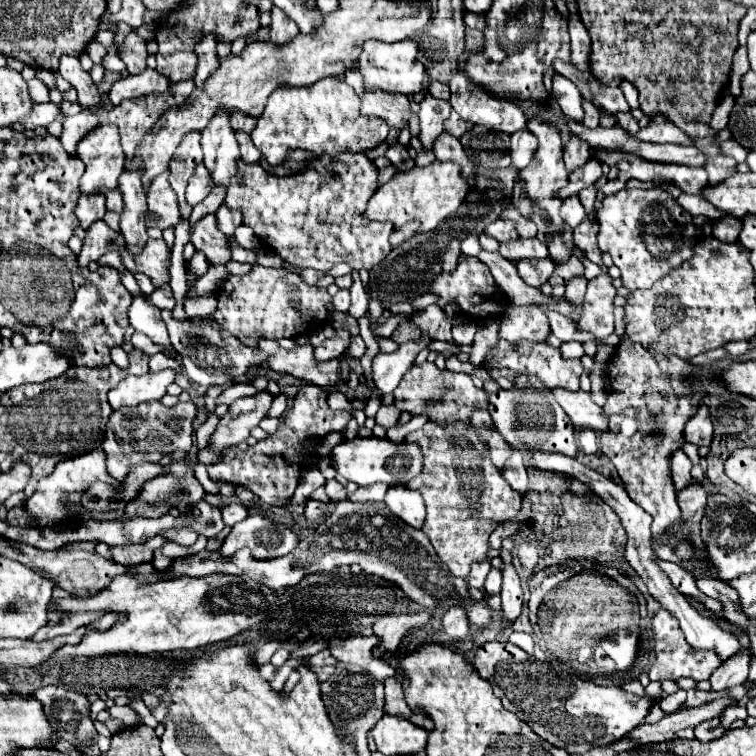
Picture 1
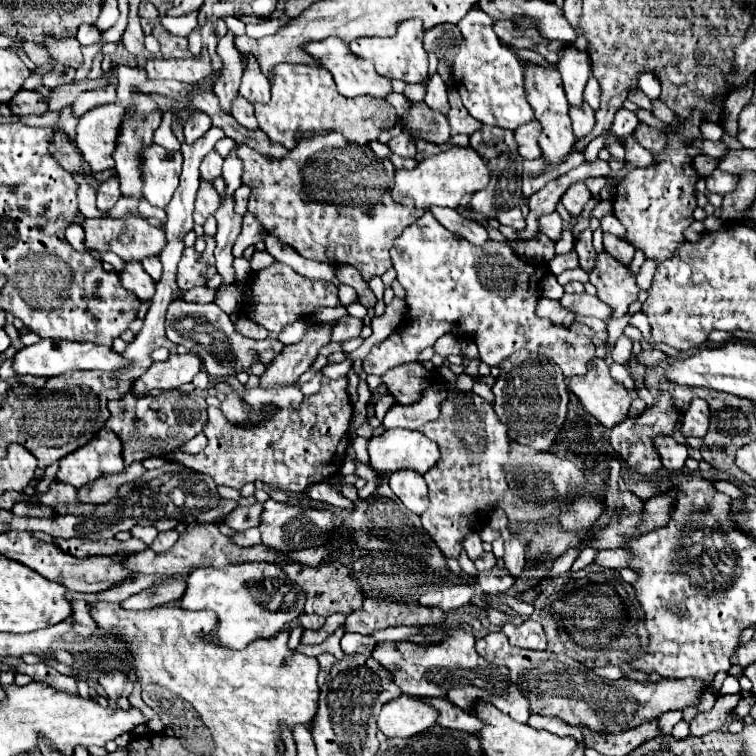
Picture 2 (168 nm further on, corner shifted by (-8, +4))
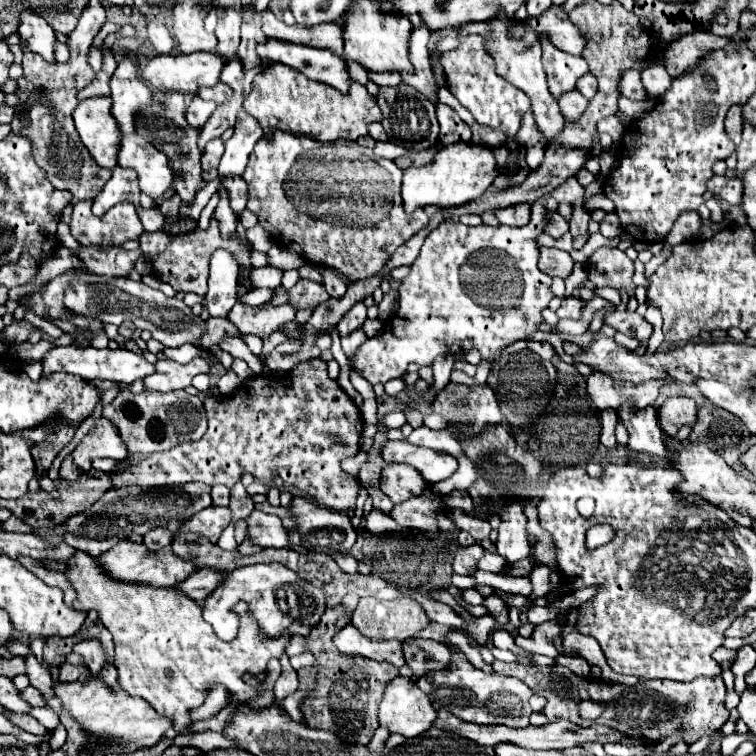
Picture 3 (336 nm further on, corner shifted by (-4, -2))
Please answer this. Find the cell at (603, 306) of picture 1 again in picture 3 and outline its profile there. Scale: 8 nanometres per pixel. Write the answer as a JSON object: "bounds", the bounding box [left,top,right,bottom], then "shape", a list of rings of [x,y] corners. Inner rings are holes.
{"bounds":[587,246,635,294],"shape":[[[611,246],[597,248],[589,258],[587,266],[589,266],[589,280],[595,282],[597,288],[613,286],[617,290],[627,290],[629,294],[633,294],[635,290],[631,282],[633,262],[619,248]]]}

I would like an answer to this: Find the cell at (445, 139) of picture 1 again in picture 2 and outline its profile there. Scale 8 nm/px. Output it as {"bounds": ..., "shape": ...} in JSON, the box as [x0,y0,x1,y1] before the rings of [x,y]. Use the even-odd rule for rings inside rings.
{"bounds":[401,102,451,146],"shape":[[[412,102],[411,109],[405,118],[401,118],[401,124],[419,138],[425,138],[431,144],[443,146],[449,142],[451,138],[451,130],[449,130],[449,122],[445,116],[441,116],[439,112],[433,112],[431,108],[427,108],[424,102]]]}

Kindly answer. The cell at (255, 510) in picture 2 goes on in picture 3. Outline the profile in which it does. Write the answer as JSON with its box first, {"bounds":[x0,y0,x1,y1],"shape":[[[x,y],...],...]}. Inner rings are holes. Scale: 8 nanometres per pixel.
{"bounds":[247,510,293,548],"shape":[[[253,510],[253,514],[247,518],[249,532],[247,536],[259,542],[261,546],[273,546],[273,548],[293,548],[289,542],[287,528],[283,528],[281,518],[273,514],[265,514],[261,510]]]}

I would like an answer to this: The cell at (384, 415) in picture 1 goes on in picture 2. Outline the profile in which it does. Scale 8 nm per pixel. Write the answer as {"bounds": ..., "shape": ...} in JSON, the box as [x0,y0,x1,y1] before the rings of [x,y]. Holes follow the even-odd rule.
{"bounds":[383,384,447,430],"shape":[[[435,384],[433,388],[429,388],[429,392],[425,392],[425,396],[417,404],[409,404],[409,406],[395,404],[393,408],[389,408],[389,412],[385,414],[383,426],[387,430],[389,428],[421,430],[427,422],[431,422],[431,420],[435,420],[439,416],[441,402],[445,398],[447,398],[445,386]]]}

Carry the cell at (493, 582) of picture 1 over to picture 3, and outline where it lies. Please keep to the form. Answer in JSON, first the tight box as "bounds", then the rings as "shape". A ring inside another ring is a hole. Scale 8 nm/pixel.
{"bounds":[453,544,483,574],"shape":[[[473,544],[473,546],[459,546],[455,550],[455,560],[453,560],[453,572],[455,574],[467,574],[469,568],[477,566],[477,558],[481,558],[483,546]]]}

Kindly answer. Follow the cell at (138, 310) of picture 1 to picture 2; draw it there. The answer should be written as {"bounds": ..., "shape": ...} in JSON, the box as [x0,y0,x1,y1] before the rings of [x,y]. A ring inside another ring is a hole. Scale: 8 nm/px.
{"bounds":[119,262,155,306],"shape":[[[127,262],[127,268],[119,276],[123,280],[121,284],[127,290],[135,292],[141,298],[141,302],[145,302],[147,306],[151,306],[151,298],[155,294],[155,282],[149,278],[149,274],[143,272],[143,268],[141,268],[139,262]]]}

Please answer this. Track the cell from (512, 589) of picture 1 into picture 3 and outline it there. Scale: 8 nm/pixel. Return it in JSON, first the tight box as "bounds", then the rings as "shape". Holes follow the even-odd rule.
{"bounds":[497,502,529,564],"shape":[[[505,502],[499,508],[499,540],[497,552],[507,558],[509,564],[515,564],[529,556],[527,542],[527,516],[523,512],[521,502]]]}

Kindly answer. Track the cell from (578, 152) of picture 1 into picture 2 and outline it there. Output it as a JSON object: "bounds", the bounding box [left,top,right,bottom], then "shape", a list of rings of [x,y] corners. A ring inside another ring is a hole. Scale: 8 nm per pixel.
{"bounds":[569,102,595,138],"shape":[[[583,102],[581,108],[571,108],[569,116],[573,120],[575,138],[585,138],[587,134],[591,134],[593,126],[595,126],[595,112],[593,112],[593,108],[589,108],[589,104]]]}

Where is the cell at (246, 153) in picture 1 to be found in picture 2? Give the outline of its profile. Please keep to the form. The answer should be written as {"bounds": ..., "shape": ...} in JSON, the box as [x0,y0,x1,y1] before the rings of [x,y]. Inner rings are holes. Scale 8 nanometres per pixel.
{"bounds":[233,96,257,130],"shape":[[[237,96],[237,104],[233,104],[233,118],[237,122],[241,122],[241,126],[249,128],[249,130],[257,130],[257,120],[253,116],[253,106],[243,98],[243,96]]]}

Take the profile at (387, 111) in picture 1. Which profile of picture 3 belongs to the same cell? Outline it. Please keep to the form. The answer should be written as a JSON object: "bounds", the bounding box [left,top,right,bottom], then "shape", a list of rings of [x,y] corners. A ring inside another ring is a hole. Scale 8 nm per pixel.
{"bounds":[257,38,351,92],"shape":[[[267,38],[265,44],[257,44],[257,54],[261,58],[271,58],[273,62],[287,64],[293,70],[303,72],[307,78],[335,86],[341,92],[349,88],[351,78],[347,74],[345,60],[329,54],[329,50],[313,50],[309,46]]]}

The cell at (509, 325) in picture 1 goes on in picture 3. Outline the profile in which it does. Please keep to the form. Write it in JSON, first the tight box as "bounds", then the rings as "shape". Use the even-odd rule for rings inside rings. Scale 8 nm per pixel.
{"bounds":[557,298,581,320],"shape":[[[563,298],[563,304],[561,308],[557,310],[557,316],[559,318],[573,318],[573,320],[579,320],[581,318],[581,300],[579,298]]]}

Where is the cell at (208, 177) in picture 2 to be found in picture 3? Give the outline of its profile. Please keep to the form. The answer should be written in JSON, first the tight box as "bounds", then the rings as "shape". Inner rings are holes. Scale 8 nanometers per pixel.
{"bounds":[201,138,225,170],"shape":[[[213,138],[211,142],[207,142],[207,146],[203,148],[203,158],[201,158],[201,166],[203,166],[203,170],[217,168],[217,162],[221,160],[223,150],[225,150],[225,144],[223,144],[221,138]]]}

